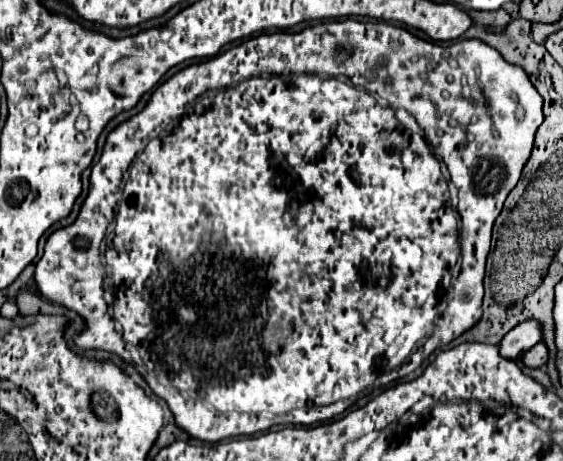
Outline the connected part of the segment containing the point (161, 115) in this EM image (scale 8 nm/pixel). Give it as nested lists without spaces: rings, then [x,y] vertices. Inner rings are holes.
[[[347,19],[347,21],[327,21],[327,23],[317,23],[317,25],[313,25],[313,27],[305,27],[305,29],[303,29],[303,31],[301,31],[301,32],[300,32],[300,33],[299,33],[299,32],[298,32],[298,33],[281,33],[281,31],[277,31],[277,33],[271,33],[271,35],[269,35],[269,33],[263,33],[263,35],[257,35],[257,37],[251,37],[251,39],[247,39],[247,41],[245,41],[245,43],[241,43],[241,45],[237,45],[237,47],[231,47],[231,49],[227,49],[227,51],[225,51],[225,53],[221,53],[221,55],[215,55],[215,57],[211,57],[211,59],[207,59],[207,61],[201,61],[201,63],[193,63],[193,65],[189,65],[189,67],[185,67],[185,69],[181,69],[181,71],[179,71],[179,73],[175,73],[175,75],[173,75],[173,77],[169,77],[169,79],[167,79],[167,81],[165,81],[165,83],[163,83],[163,85],[159,85],[159,87],[157,87],[157,89],[155,89],[155,91],[153,91],[153,95],[151,95],[151,97],[149,97],[149,101],[147,101],[147,105],[145,105],[145,109],[143,109],[143,111],[139,111],[139,113],[135,113],[135,115],[133,115],[133,117],[131,117],[131,119],[127,119],[127,121],[123,121],[123,123],[119,123],[119,125],[117,125],[117,127],[115,127],[115,129],[113,129],[113,131],[111,131],[111,133],[109,133],[109,135],[107,135],[107,141],[105,141],[105,147],[103,147],[103,153],[101,153],[101,157],[99,157],[99,161],[97,161],[97,163],[95,163],[95,165],[93,165],[93,169],[91,169],[91,174],[90,174],[90,183],[91,183],[91,187],[89,187],[89,195],[87,195],[87,198],[86,198],[86,200],[85,200],[85,201],[84,201],[84,204],[83,204],[83,206],[82,206],[82,208],[81,208],[81,211],[80,211],[80,213],[79,213],[79,216],[78,216],[78,217],[77,217],[77,219],[75,219],[75,223],[73,223],[73,225],[69,225],[69,227],[61,227],[61,229],[57,229],[57,231],[53,231],[53,233],[51,233],[51,235],[49,235],[49,239],[47,239],[47,243],[45,243],[45,253],[43,253],[43,257],[41,257],[41,259],[39,259],[39,263],[37,263],[37,267],[35,267],[35,285],[37,285],[37,291],[39,291],[39,295],[41,295],[41,297],[45,297],[45,299],[47,299],[47,301],[51,301],[51,303],[59,303],[59,305],[63,305],[63,307],[67,307],[67,309],[71,309],[71,311],[75,311],[75,313],[77,313],[77,315],[81,315],[81,317],[83,317],[83,321],[85,321],[85,329],[81,329],[81,331],[79,331],[79,335],[75,335],[75,337],[73,337],[73,341],[75,341],[75,345],[77,345],[77,347],[81,347],[81,349],[97,349],[97,351],[107,351],[107,353],[115,353],[115,355],[119,355],[119,357],[121,357],[121,359],[123,359],[123,361],[125,361],[125,363],[131,363],[131,365],[133,365],[133,367],[135,367],[135,369],[137,369],[137,373],[139,373],[139,375],[141,375],[141,377],[143,377],[143,379],[145,379],[145,381],[147,381],[147,385],[149,385],[149,387],[151,387],[151,391],[153,391],[153,393],[155,393],[155,395],[157,395],[157,397],[161,397],[161,399],[165,399],[165,401],[167,401],[167,405],[169,405],[169,409],[171,409],[171,413],[173,413],[173,417],[175,417],[175,425],[177,425],[177,427],[179,427],[179,429],[183,429],[183,431],[185,431],[185,433],[189,433],[189,437],[193,437],[193,439],[201,439],[201,441],[221,441],[221,439],[227,439],[227,437],[237,437],[237,435],[246,435],[246,436],[252,436],[252,435],[253,435],[253,434],[255,434],[255,433],[257,433],[257,431],[267,431],[267,429],[269,429],[269,427],[273,427],[273,425],[287,425],[287,423],[293,423],[293,425],[315,425],[315,423],[323,423],[323,421],[327,421],[327,419],[331,419],[331,415],[335,415],[335,413],[343,413],[343,411],[345,411],[345,409],[347,409],[347,407],[351,407],[351,405],[353,405],[353,401],[347,401],[347,399],[351,399],[351,397],[357,397],[357,395],[359,395],[359,393],[361,393],[361,391],[365,391],[365,389],[369,389],[369,387],[373,387],[373,385],[385,385],[385,381],[393,381],[393,379],[401,379],[401,377],[405,377],[405,375],[409,375],[409,373],[411,373],[411,371],[415,371],[415,369],[417,369],[417,367],[419,367],[419,365],[421,365],[421,363],[423,363],[423,361],[425,361],[425,359],[427,359],[427,357],[429,357],[429,355],[431,355],[431,353],[433,353],[433,351],[435,351],[435,349],[437,349],[437,347],[445,347],[445,345],[449,345],[449,343],[451,343],[451,341],[453,341],[453,339],[457,339],[457,337],[459,337],[459,335],[461,335],[461,333],[465,333],[465,331],[467,331],[467,329],[471,329],[471,327],[473,327],[473,325],[475,325],[475,323],[477,323],[477,321],[479,321],[479,317],[481,317],[481,301],[483,301],[483,277],[485,277],[485,259],[487,259],[487,253],[489,253],[489,247],[491,247],[491,229],[493,229],[493,223],[495,223],[495,219],[497,219],[497,215],[499,215],[499,213],[501,213],[501,207],[503,207],[503,201],[505,201],[505,197],[507,197],[507,195],[509,195],[509,191],[511,191],[511,189],[513,189],[513,187],[515,187],[515,185],[517,185],[517,181],[519,181],[519,177],[521,177],[521,169],[523,169],[523,165],[525,165],[525,161],[527,161],[527,159],[529,159],[529,155],[531,155],[531,149],[533,149],[533,141],[535,141],[535,133],[537,133],[537,129],[539,129],[539,125],[541,125],[541,123],[543,123],[543,109],[541,109],[541,107],[543,107],[543,97],[541,97],[541,95],[539,95],[539,93],[537,93],[537,89],[535,89],[535,87],[533,87],[533,83],[531,83],[531,81],[529,81],[529,77],[527,77],[527,73],[525,73],[525,71],[523,71],[523,69],[521,69],[521,67],[515,67],[515,65],[511,65],[511,63],[507,63],[507,61],[505,61],[505,59],[503,59],[503,57],[501,57],[501,53],[497,53],[497,49],[493,49],[493,47],[489,47],[489,45],[485,45],[485,43],[483,43],[483,41],[479,41],[479,39],[465,39],[465,41],[459,41],[459,43],[455,43],[455,44],[453,44],[453,45],[449,45],[449,47],[441,47],[441,45],[438,45],[438,44],[435,44],[435,43],[434,43],[434,42],[431,42],[431,41],[427,41],[427,40],[424,40],[424,39],[419,39],[419,37],[415,37],[415,35],[411,35],[411,33],[409,33],[409,31],[407,31],[407,29],[403,29],[403,27],[391,27],[391,25],[387,25],[387,23],[361,23],[361,21],[353,21],[353,19]],[[347,47],[349,47],[349,49],[351,49],[351,51],[349,51],[349,57],[347,57],[347,59],[343,59],[343,61],[341,61],[341,62],[337,62],[337,61],[336,61],[336,60],[335,60],[335,56],[336,56],[336,54],[337,54],[337,53],[339,53],[339,52],[340,52],[340,51],[345,51],[345,49],[347,49]],[[421,69],[423,69],[423,71],[425,71],[425,73],[427,73],[427,75],[429,75],[429,83],[431,83],[431,89],[429,89],[429,83],[425,83],[425,81],[421,81],[421,79],[419,79],[419,71],[421,71]],[[339,75],[344,75],[344,76],[346,76],[346,77],[355,77],[355,76],[357,76],[357,77],[355,77],[355,79],[353,79],[353,81],[355,81],[355,85],[363,85],[363,87],[365,87],[365,89],[363,89],[363,87],[355,87],[355,85],[349,85],[349,83],[343,83],[343,81],[341,81],[341,79],[337,79],[337,77],[339,77]],[[375,97],[383,97],[383,99],[389,99],[389,101],[391,101],[391,105],[393,105],[393,107],[395,107],[395,109],[397,109],[397,107],[403,107],[403,109],[407,109],[407,111],[409,111],[409,113],[411,113],[411,115],[413,115],[413,117],[415,117],[415,119],[417,119],[417,125],[419,125],[419,127],[421,127],[421,129],[423,129],[423,133],[425,133],[425,137],[427,137],[427,141],[429,141],[429,143],[427,143],[427,141],[425,141],[425,137],[413,137],[413,135],[409,135],[409,133],[407,133],[407,131],[405,131],[405,127],[403,127],[403,125],[401,125],[401,123],[399,123],[399,121],[397,121],[397,117],[395,117],[395,113],[393,113],[393,109],[391,109],[391,107],[383,107],[383,105],[379,105],[379,103],[377,103],[377,99],[375,99]],[[429,145],[431,145],[431,147],[433,147],[433,151],[435,151],[435,153],[437,153],[437,155],[441,155],[441,159],[443,159],[443,163],[445,163],[445,165],[447,165],[447,171],[449,171],[449,179],[451,179],[451,181],[453,181],[453,183],[455,183],[455,185],[457,185],[457,187],[459,187],[459,209],[457,209],[457,211],[459,211],[459,215],[461,215],[461,228],[460,228],[460,235],[459,235],[459,241],[457,241],[457,217],[455,217],[455,211],[453,211],[453,209],[451,209],[451,205],[449,205],[449,187],[447,187],[447,177],[445,177],[445,175],[443,175],[443,171],[441,171],[441,161],[439,161],[439,159],[437,159],[437,157],[435,157],[435,155],[433,155],[433,151],[431,151],[431,147],[429,147]],[[101,241],[103,241],[103,243],[105,243],[105,267],[103,267],[103,269],[101,269],[101,261],[99,261],[99,245],[101,245]],[[459,245],[461,245],[461,257],[463,257],[463,261],[461,261],[461,275],[459,275],[459,277],[457,277],[457,279],[455,279],[455,281],[453,281],[453,275],[451,275],[451,269],[453,269],[453,265],[455,265],[455,263],[457,263],[457,257],[459,257]],[[107,273],[109,273],[109,275],[111,275],[111,287],[113,287],[113,307],[111,307],[111,309],[113,309],[113,315],[109,315],[109,307],[107,307],[107,303],[105,303],[105,301],[103,301],[103,287],[101,287],[101,281],[103,281],[103,277],[105,277],[105,275],[107,275]],[[451,287],[455,287],[455,295],[453,295],[453,299],[451,299],[451,301],[449,301],[449,305],[447,305],[447,307],[445,307],[445,311],[443,311],[443,313],[441,313],[441,303],[445,303],[445,299],[447,299],[447,295],[449,295],[449,293],[451,293],[451,291],[453,291],[453,289],[451,289]]]

